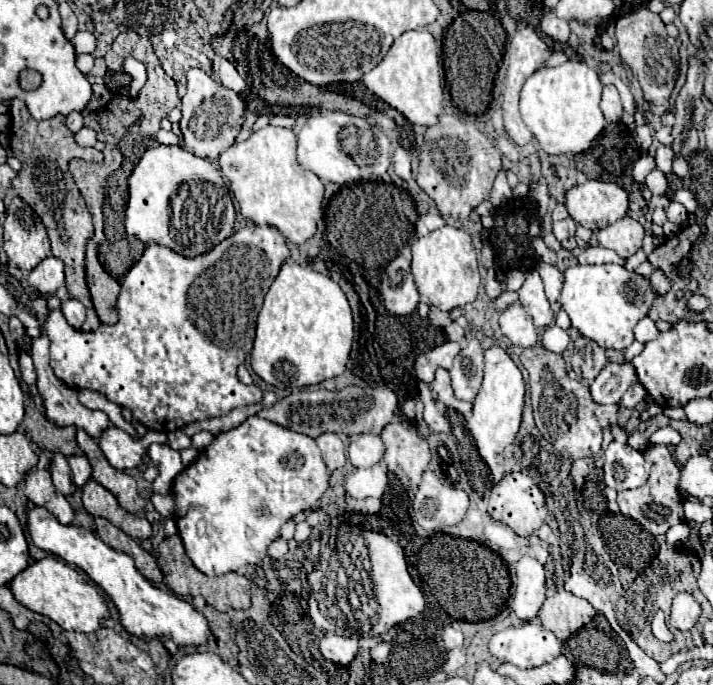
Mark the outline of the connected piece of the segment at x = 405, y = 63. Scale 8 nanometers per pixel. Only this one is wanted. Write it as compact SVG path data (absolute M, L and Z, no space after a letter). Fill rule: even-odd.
M411 30L401 34L385 58L363 76L363 84L379 96L383 102L387 102L391 108L399 110L411 124L421 126L433 126L437 124L437 118L441 114L441 102L443 102L443 88L445 88L445 70L441 64L441 58L437 54L437 46L433 36L427 30Z

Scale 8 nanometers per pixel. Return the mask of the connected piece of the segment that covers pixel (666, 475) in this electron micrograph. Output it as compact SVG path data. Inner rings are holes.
M649 444L645 450L641 450L641 454L651 464L649 480L641 488L633 490L631 494L617 494L617 504L619 504L623 516L633 518L653 536L661 536L671 526L685 522L683 502L681 502L681 494L679 494L679 488L677 488L679 486L679 466L671 456L669 446L665 446L665 444Z

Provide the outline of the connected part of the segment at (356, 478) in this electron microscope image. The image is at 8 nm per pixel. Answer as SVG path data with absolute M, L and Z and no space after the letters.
M375 464L371 468L355 468L345 482L347 492L353 498L381 498L385 488L387 488L387 468L381 464Z

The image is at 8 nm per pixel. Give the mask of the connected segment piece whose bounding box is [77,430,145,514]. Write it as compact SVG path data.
M77 430L77 444L93 466L93 480L97 480L101 486L105 486L117 498L117 502L121 504L123 510L127 510L131 514L143 512L145 500L139 496L135 480L129 474L113 468L107 462L107 458L103 456L101 448L95 444L95 440L89 434L85 434L83 430Z

